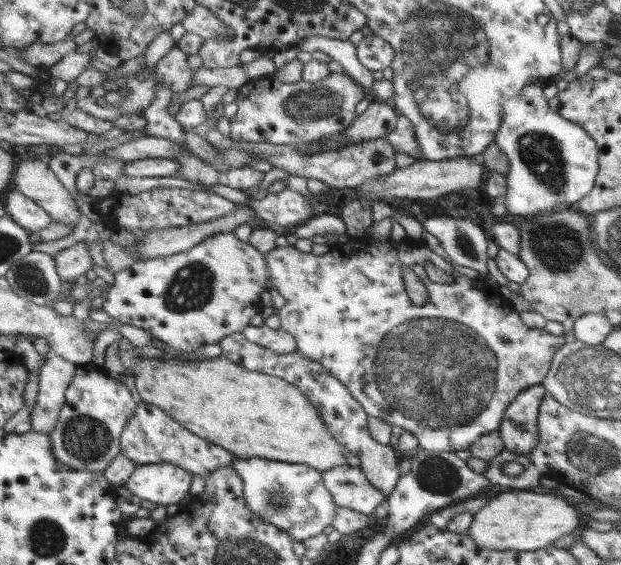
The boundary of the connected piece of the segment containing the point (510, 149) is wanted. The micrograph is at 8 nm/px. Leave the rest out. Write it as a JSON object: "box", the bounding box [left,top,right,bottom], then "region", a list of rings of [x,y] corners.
{"box":[494,83,598,219],"region":[[[547,83],[528,85],[503,108],[503,121],[494,139],[508,159],[504,219],[529,218],[579,202],[594,187],[598,149],[588,132],[550,108],[543,90]]]}

